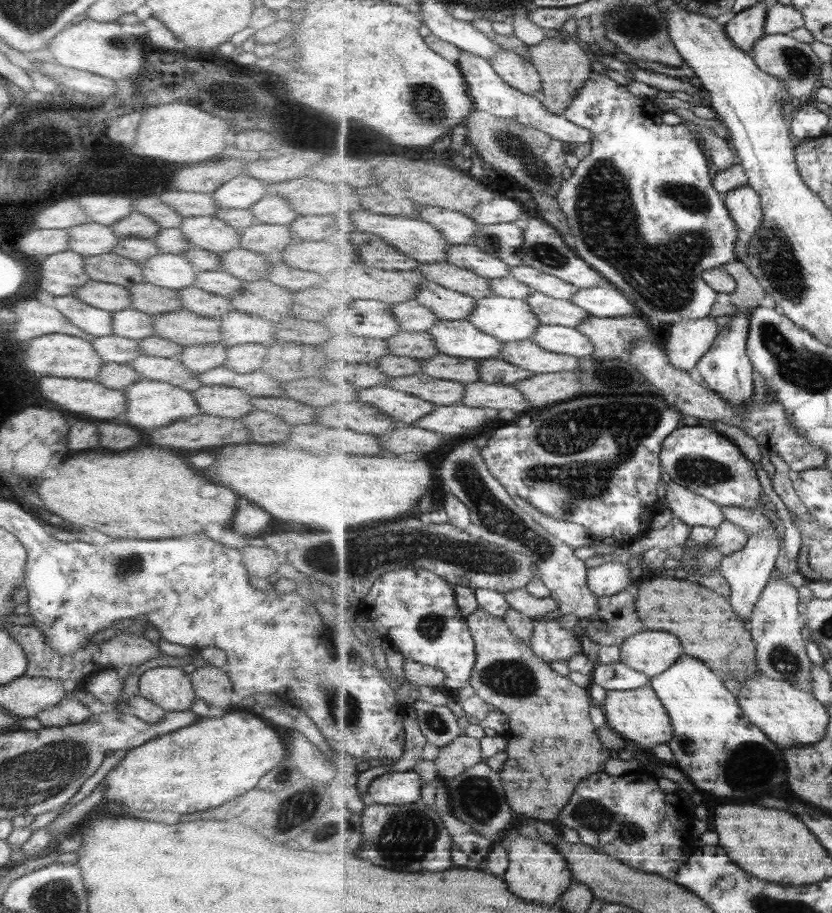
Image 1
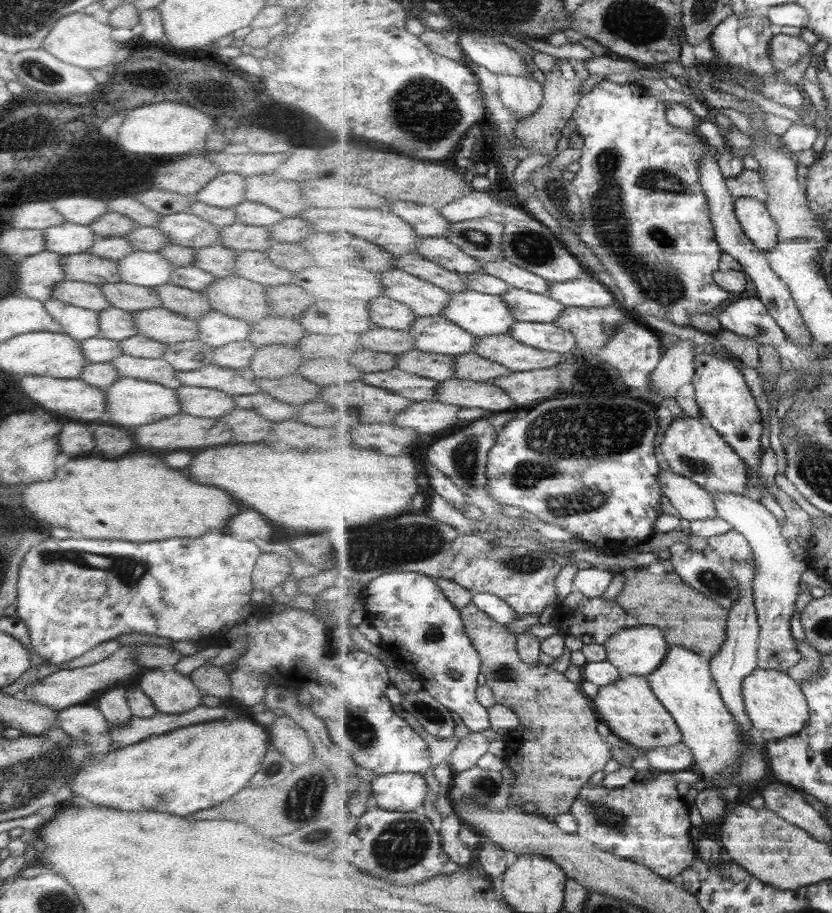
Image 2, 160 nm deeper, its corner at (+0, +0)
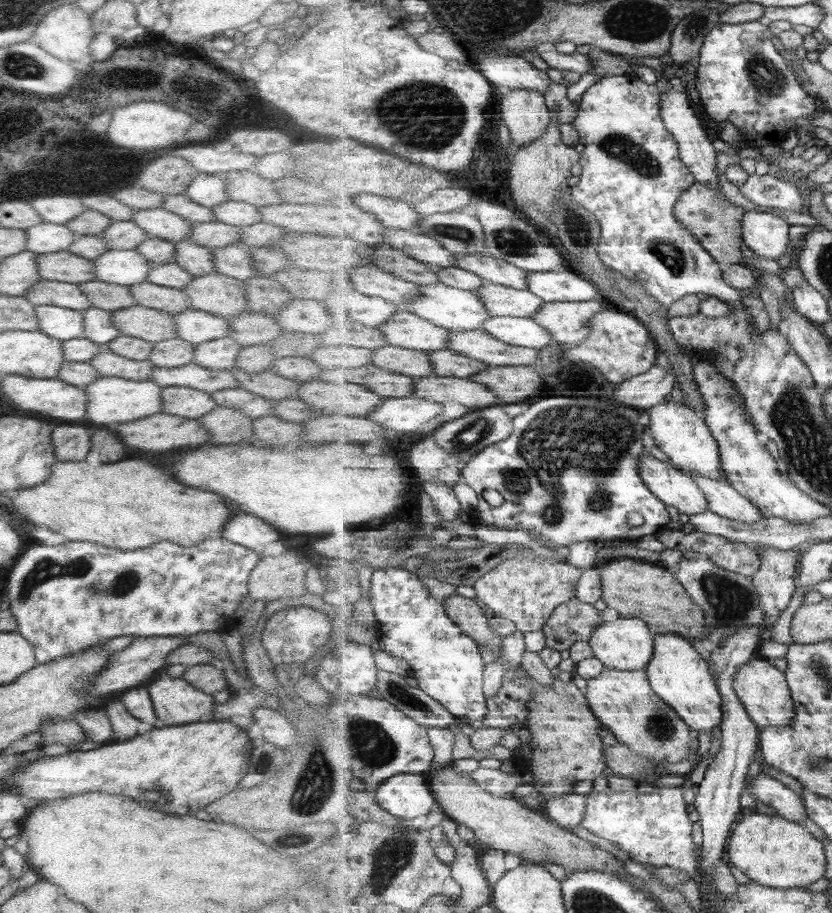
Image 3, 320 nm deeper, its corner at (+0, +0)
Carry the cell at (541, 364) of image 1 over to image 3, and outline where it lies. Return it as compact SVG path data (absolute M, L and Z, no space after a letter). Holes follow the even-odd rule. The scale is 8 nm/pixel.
M451 331L450 349L475 360L481 360L491 367L527 366L537 362L537 350L497 340L487 331Z

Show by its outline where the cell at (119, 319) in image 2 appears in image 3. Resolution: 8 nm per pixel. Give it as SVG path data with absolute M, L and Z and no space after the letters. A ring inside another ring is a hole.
M86 308L81 312L83 338L97 344L105 346L113 338L119 336L117 330L110 321L110 312L97 308Z

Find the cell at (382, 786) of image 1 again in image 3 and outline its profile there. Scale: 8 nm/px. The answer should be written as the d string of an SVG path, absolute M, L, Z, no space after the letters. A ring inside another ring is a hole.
M423 774L393 776L374 793L382 808L407 821L429 814L436 800L428 777Z

